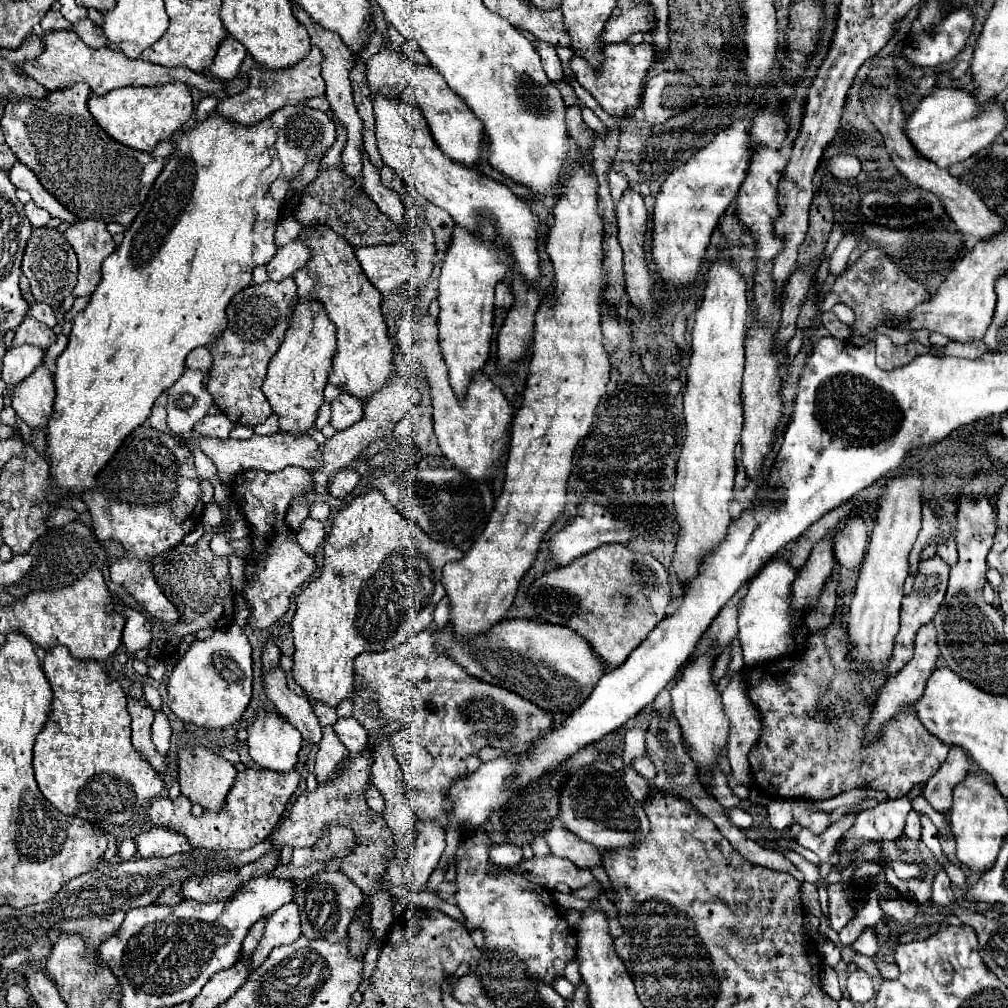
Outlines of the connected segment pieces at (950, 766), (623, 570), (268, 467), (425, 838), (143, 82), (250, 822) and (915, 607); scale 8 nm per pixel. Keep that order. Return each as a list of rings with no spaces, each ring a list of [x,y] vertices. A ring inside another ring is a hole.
[[[954,746],[946,762],[940,766],[940,770],[920,788],[918,796],[924,796],[936,812],[946,814],[952,802],[952,786],[958,784],[968,774],[968,768],[970,768],[970,760],[966,752]]]
[[[602,544],[598,550],[576,558],[574,562],[548,570],[532,582],[528,596],[536,614],[540,614],[550,624],[564,624],[582,634],[594,648],[594,652],[608,666],[620,666],[628,654],[642,644],[648,632],[664,618],[666,606],[670,602],[670,580],[666,568],[650,554],[634,552],[622,544]]]
[[[194,432],[192,438],[178,438],[190,452],[202,450],[218,468],[218,478],[222,484],[228,484],[236,474],[242,470],[264,470],[264,472],[278,472],[286,466],[300,466],[300,468],[318,468],[322,464],[320,446],[308,436],[292,436],[286,432],[276,432],[272,436],[252,436],[250,440],[216,440],[208,436],[200,436]]]
[[[426,820],[424,828],[418,832],[418,838],[414,842],[412,858],[408,860],[408,874],[406,884],[410,890],[422,890],[426,888],[426,882],[434,868],[438,866],[438,860],[444,852],[444,826],[440,820]]]
[[[70,28],[70,30],[52,30],[40,36],[42,44],[44,44],[44,52],[38,58],[26,60],[22,64],[22,72],[30,78],[34,78],[36,82],[40,82],[46,90],[58,90],[64,86],[70,86],[74,82],[86,82],[94,94],[106,94],[114,88],[122,88],[122,86],[162,86],[168,82],[184,82],[190,88],[196,86],[208,94],[214,94],[218,90],[222,90],[222,84],[218,80],[212,80],[210,76],[204,74],[196,74],[188,68],[166,68],[166,66],[158,66],[152,62],[146,62],[142,58],[126,58],[126,54],[112,50],[112,48],[90,48],[86,46],[78,34]]]
[[[246,768],[238,772],[234,786],[230,788],[224,806],[214,812],[206,810],[202,816],[194,816],[190,812],[192,804],[188,802],[186,796],[178,796],[170,800],[168,796],[160,796],[152,800],[150,808],[146,810],[148,822],[160,828],[174,830],[178,834],[184,834],[188,838],[188,844],[192,848],[208,848],[208,850],[228,850],[228,848],[250,848],[266,838],[270,838],[274,826],[280,822],[282,812],[298,788],[300,774],[288,772],[272,772],[272,770],[262,770],[262,768]]]
[[[932,556],[924,562],[920,562],[920,568],[918,568],[918,574],[914,578],[914,592],[910,596],[906,596],[902,600],[902,614],[900,614],[900,632],[898,632],[898,638],[896,638],[896,644],[894,644],[894,656],[890,660],[890,666],[888,666],[888,674],[894,674],[898,672],[910,658],[912,658],[912,646],[914,646],[914,636],[916,632],[932,622],[936,610],[940,608],[942,600],[944,600],[944,594],[946,594],[946,586],[948,586],[948,572],[950,572],[950,566],[946,562],[942,562],[942,558],[938,556]]]

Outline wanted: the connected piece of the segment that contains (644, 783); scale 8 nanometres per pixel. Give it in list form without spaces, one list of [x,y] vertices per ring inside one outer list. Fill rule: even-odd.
[[[624,766],[624,768],[622,768],[622,780],[624,780],[628,792],[630,792],[636,800],[640,800],[640,802],[646,800],[648,792],[650,792],[650,784],[648,784],[648,780],[644,780],[632,766]]]

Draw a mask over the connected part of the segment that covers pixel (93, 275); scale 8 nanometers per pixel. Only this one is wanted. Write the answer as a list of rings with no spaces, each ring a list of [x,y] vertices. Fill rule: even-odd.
[[[80,220],[66,230],[68,242],[74,246],[78,256],[78,284],[72,296],[88,296],[100,284],[100,266],[106,256],[110,256],[116,248],[110,232],[104,222],[86,222]]]

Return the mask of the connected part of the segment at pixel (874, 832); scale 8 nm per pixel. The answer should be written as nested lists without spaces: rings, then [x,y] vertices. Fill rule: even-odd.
[[[902,796],[888,802],[880,802],[872,810],[862,810],[854,822],[854,826],[842,836],[846,848],[852,850],[860,846],[862,840],[894,840],[902,836],[906,814],[912,810],[912,798]]]

